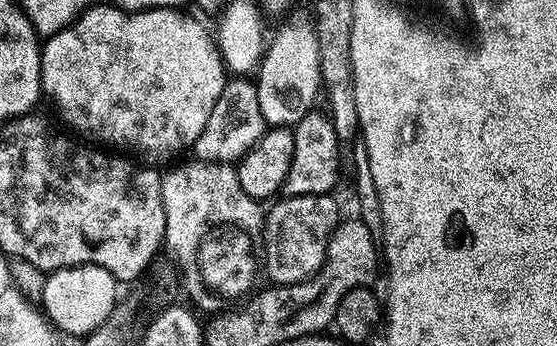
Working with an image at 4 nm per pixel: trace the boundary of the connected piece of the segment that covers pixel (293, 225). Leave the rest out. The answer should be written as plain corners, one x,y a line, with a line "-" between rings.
293,195
272,202
270,207
265,215
261,252
265,260
265,275
275,285
308,279
325,261
327,242
340,224
333,195

